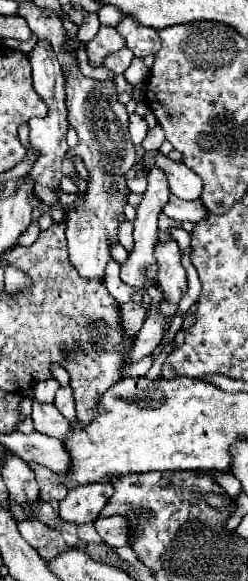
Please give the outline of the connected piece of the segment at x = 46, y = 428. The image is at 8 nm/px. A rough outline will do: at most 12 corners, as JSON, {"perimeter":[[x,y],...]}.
{"perimeter":[[34,401],[34,429],[48,437],[66,439],[70,421],[56,405]]}

